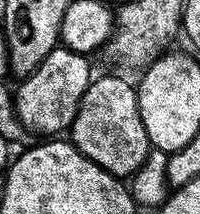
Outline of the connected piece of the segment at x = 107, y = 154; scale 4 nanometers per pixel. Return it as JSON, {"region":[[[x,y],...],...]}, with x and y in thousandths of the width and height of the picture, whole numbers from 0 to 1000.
{"region":[[[540,346],[560,350],[510,350],[495,369],[485,355],[440,397],[440,416],[390,495],[370,579],[340,603],[340,650],[400,720],[440,734],[480,771],[515,780],[540,813],[650,827],[700,790],[700,771],[740,734],[760,692],[740,659],[740,621],[720,621],[720,565],[700,565],[700,491],[690,486],[690,430],[675,393],[605,369],[605,346]]]}

